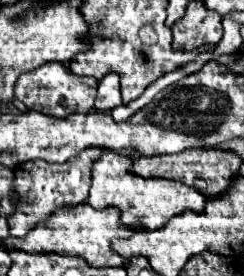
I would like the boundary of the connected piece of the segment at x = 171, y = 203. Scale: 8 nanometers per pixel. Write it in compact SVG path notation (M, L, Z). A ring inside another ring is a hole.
M104 150L100 158L94 160L92 164L92 186L90 186L90 196L88 204L94 206L96 210L102 210L106 206L114 206L122 212L122 224L136 228L136 230L146 230L146 228L158 228L170 220L170 216L184 212L184 210L202 210L204 208L204 196L202 192L178 184L176 180L166 180L166 178L142 178L138 174L132 174L132 156L122 156L112 150Z

